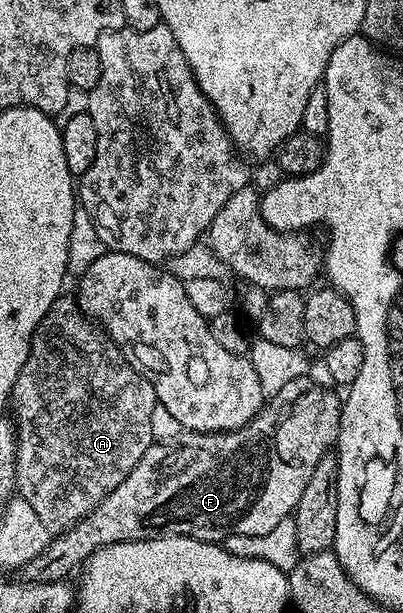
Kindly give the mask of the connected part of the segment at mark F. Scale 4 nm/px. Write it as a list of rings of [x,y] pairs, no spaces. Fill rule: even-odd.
[[[303,377],[288,381],[288,385],[284,385],[284,389],[280,389],[275,395],[269,396],[268,402],[258,412],[258,416],[245,423],[242,427],[236,428],[235,431],[183,433],[173,443],[155,443],[153,447],[148,448],[144,453],[144,457],[140,457],[136,469],[132,469],[132,473],[128,473],[128,477],[124,477],[124,481],[120,481],[120,485],[116,485],[116,489],[112,489],[112,493],[108,493],[108,497],[104,497],[104,501],[100,501],[100,505],[96,505],[96,509],[92,509],[92,513],[84,516],[75,527],[70,527],[63,531],[62,534],[51,538],[46,547],[46,552],[34,559],[24,569],[25,578],[35,583],[56,583],[65,580],[68,577],[66,575],[74,570],[74,572],[77,572],[85,564],[93,551],[99,551],[100,548],[113,543],[131,543],[137,539],[167,539],[170,535],[183,535],[184,537],[199,539],[205,543],[221,544],[224,539],[234,534],[260,537],[262,534],[270,533],[284,518],[293,516],[296,505],[300,501],[304,489],[308,486],[308,480],[312,478],[312,472],[316,470],[316,465],[320,465],[320,457],[327,455],[331,448],[337,444],[341,415],[342,408],[339,396],[337,399],[328,388],[313,383],[310,377]]]

